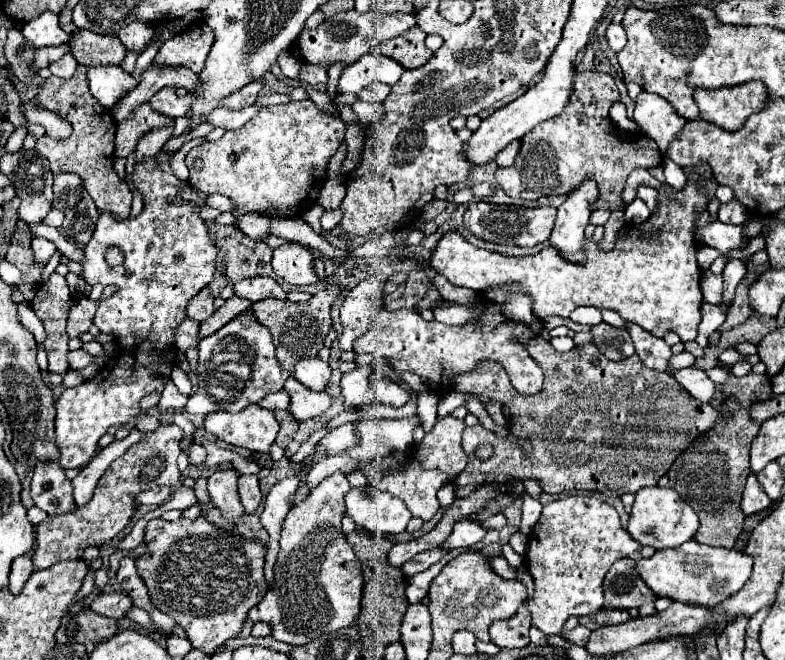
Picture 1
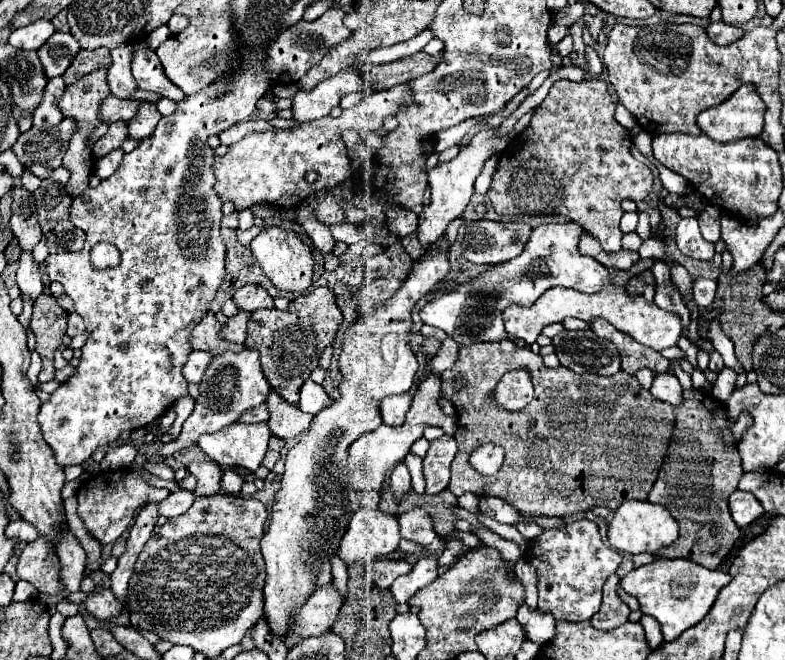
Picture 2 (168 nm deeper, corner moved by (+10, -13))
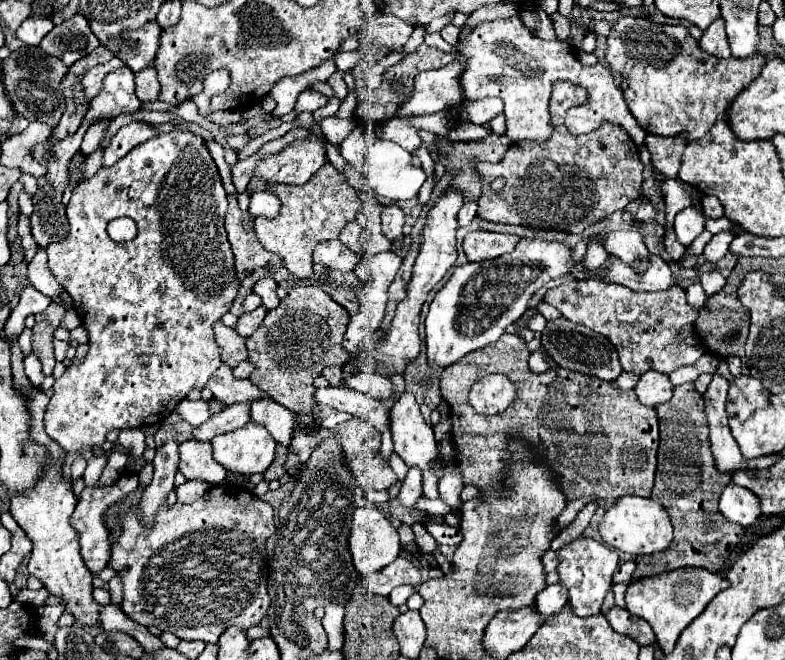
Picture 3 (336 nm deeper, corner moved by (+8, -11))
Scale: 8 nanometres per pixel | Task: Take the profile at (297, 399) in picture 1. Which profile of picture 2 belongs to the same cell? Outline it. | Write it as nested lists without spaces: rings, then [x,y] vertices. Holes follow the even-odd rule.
[[[276,392],[268,394],[268,408],[270,408],[268,426],[270,426],[272,434],[282,440],[296,438],[298,434],[308,430],[312,418],[314,418],[312,414],[304,414],[294,404],[280,398],[280,394],[276,394]]]

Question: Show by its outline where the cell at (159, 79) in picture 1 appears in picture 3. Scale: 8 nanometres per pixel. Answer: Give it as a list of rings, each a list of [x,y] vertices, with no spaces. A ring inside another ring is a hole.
[[[150,20],[150,24],[144,24],[134,32],[122,32],[122,36],[112,36],[106,48],[110,48],[114,56],[118,56],[128,68],[132,68],[132,72],[140,72],[154,62],[160,44],[160,32],[162,28],[158,28],[158,22]]]

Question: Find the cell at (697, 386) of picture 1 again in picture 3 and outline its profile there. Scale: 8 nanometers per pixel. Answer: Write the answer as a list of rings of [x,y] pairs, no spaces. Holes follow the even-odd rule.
[[[646,372],[640,376],[640,380],[636,382],[634,386],[634,392],[638,396],[638,400],[644,404],[644,406],[658,406],[666,400],[670,400],[670,394],[672,394],[672,384],[668,380],[666,374],[660,374],[660,372]]]

